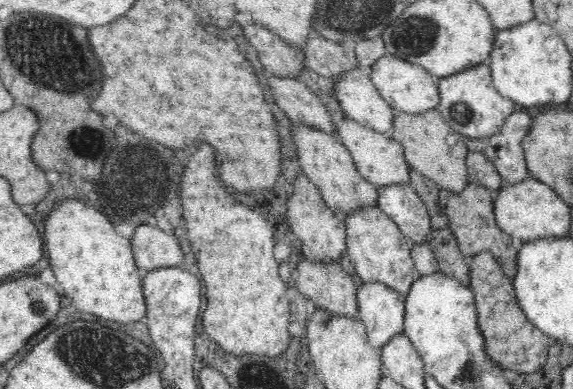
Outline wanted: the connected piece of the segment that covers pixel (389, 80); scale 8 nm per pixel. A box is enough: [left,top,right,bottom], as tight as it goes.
[368,54,439,114]

